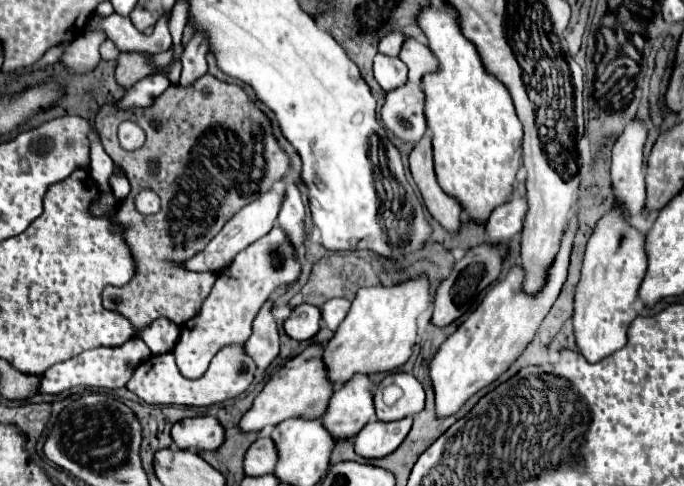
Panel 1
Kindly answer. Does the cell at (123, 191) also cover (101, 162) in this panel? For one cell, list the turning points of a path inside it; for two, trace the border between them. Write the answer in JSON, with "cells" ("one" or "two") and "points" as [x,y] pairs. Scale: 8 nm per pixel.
{"cells":"two","points":[[112,192],[109,177],[116,170]]}

